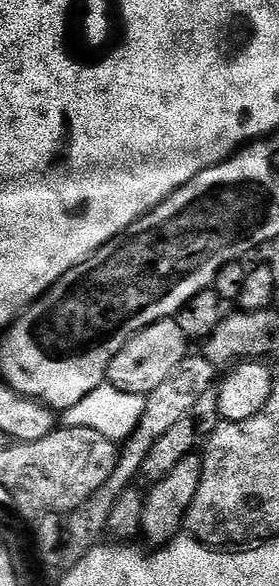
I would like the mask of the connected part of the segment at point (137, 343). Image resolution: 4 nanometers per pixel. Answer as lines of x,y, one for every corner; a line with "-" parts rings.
165,318
151,326
145,326
140,332
136,332
116,352
112,364
106,373
106,382
112,388
120,388
120,392
132,392
133,394
150,394
172,372
176,372
176,364
180,364
188,356
188,340
184,332
180,332
180,324
174,318

